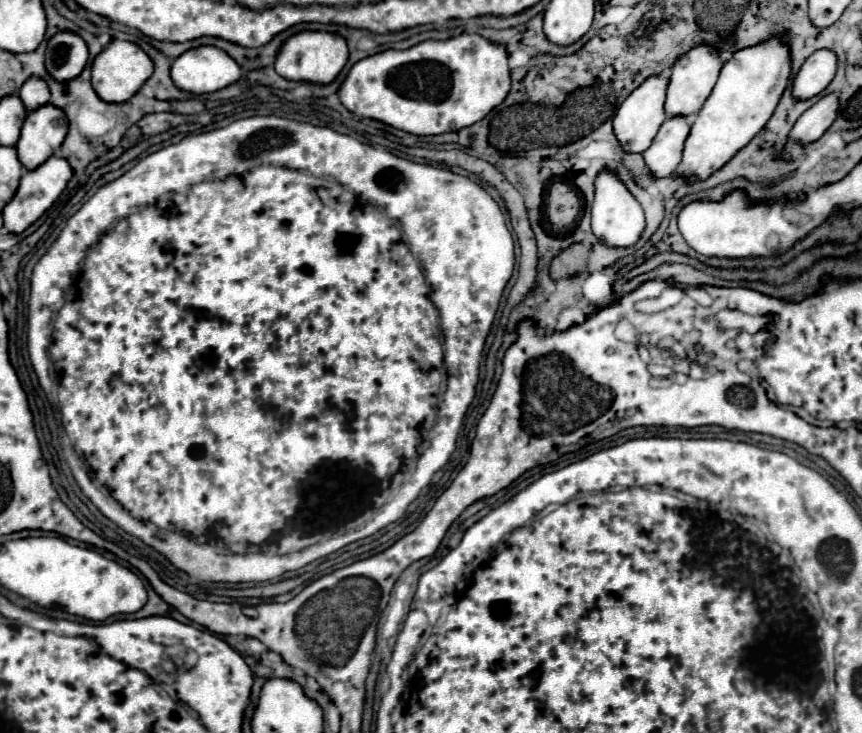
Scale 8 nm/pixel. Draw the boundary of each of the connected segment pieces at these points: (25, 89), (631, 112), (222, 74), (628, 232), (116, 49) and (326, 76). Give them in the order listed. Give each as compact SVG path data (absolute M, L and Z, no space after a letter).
M31 77L21 87L19 99L23 101L23 107L27 109L27 113L31 113L31 111L35 111L35 109L49 103L49 87L47 87L47 83L43 79Z
M663 75L657 77L649 77L639 89L635 89L625 101L623 105L617 109L615 117L613 117L613 133L617 137L617 141L621 143L621 149L625 153L643 153L651 141L655 139L659 127L663 125L663 119L667 119L665 111L663 111L663 103L665 103L665 91L667 91L667 83L669 79Z
M203 45L177 57L171 65L171 79L181 91L195 95L215 93L241 77L241 67L221 49Z
M601 171L595 181L595 201L591 213L593 235L607 247L631 247L639 241L645 229L645 215L637 199L627 191L627 187L617 179L613 171Z
M113 39L109 43L107 49L103 49L95 61L93 61L93 89L99 95L101 101L105 103L125 103L129 101L139 89L141 85L151 77L153 73L153 63L147 57L147 53L137 47L135 43L129 41L121 41L121 39Z
M303 31L293 35L279 51L275 61L275 71L289 81L307 81L315 85L329 85L337 79L341 69L349 59L345 39L323 31Z

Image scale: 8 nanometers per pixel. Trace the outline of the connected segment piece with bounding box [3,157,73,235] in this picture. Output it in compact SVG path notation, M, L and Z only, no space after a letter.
M49 157L41 167L33 169L33 171L27 171L23 177L21 177L21 183L19 183L19 189L15 193L15 197L5 205L3 209L3 221L5 221L5 229L9 233L23 233L31 223L35 223L53 203L55 199L63 193L63 189L67 187L69 179L71 179L73 171L69 167L69 163L65 159L59 159L59 157Z

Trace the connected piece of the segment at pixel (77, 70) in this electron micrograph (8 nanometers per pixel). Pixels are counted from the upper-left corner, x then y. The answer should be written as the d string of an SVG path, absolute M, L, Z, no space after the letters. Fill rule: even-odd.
M63 31L63 33L57 33L47 43L45 67L47 67L47 73L59 83L79 77L87 61L89 61L89 51L85 41L79 35Z

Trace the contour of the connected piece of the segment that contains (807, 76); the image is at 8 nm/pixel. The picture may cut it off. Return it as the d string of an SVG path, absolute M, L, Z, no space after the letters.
M821 49L815 51L799 69L799 73L793 79L793 89L791 95L799 101L811 99L819 95L835 77L837 69L837 57L835 53Z

